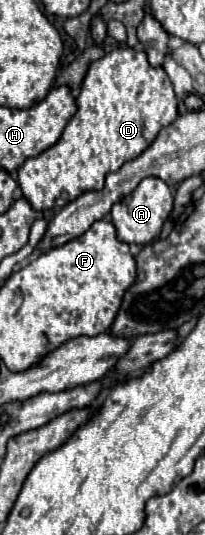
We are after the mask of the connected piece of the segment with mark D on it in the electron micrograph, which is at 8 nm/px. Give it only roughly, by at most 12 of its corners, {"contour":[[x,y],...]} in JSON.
{"contour":[[145,51],[91,63],[77,113],[25,159],[35,211],[61,209],[139,157],[177,99]]}

